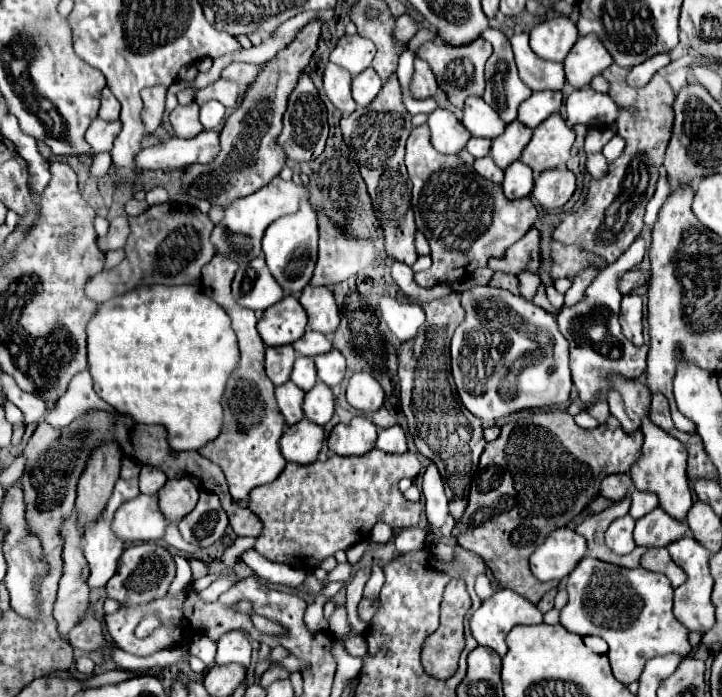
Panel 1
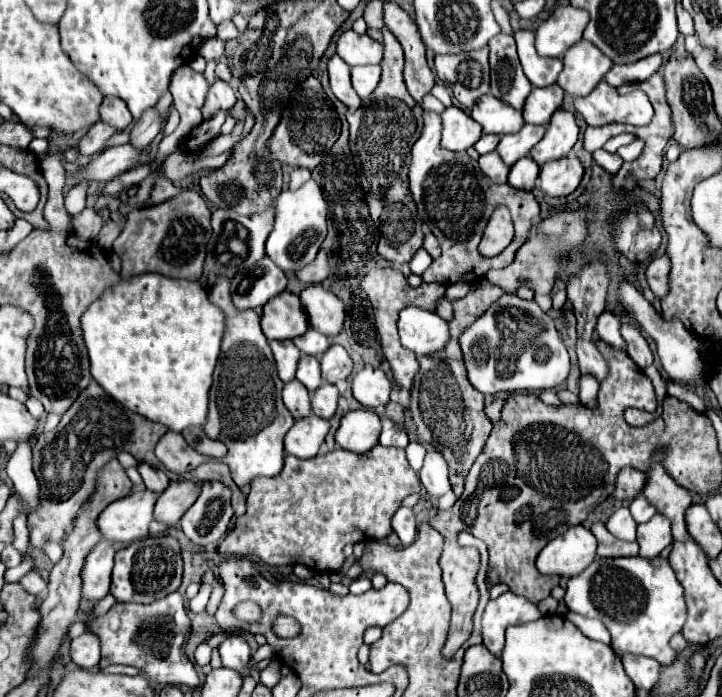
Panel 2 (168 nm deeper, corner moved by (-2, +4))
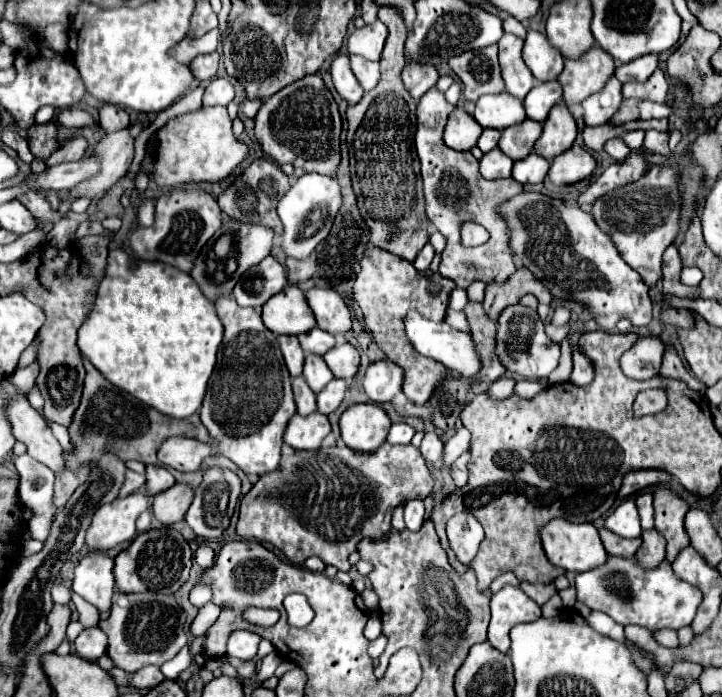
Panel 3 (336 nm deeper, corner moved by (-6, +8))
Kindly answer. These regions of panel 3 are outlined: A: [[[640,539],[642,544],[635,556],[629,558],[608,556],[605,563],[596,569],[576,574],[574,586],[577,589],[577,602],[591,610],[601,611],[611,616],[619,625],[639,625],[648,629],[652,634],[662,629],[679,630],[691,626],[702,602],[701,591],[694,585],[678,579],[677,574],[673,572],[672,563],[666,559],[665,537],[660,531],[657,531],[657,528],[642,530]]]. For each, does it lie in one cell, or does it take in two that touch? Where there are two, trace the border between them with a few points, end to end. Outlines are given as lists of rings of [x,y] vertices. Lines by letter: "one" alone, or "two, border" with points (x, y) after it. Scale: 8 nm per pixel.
A: two, border (633, 556), (643, 566), (655, 566), (665, 559)

